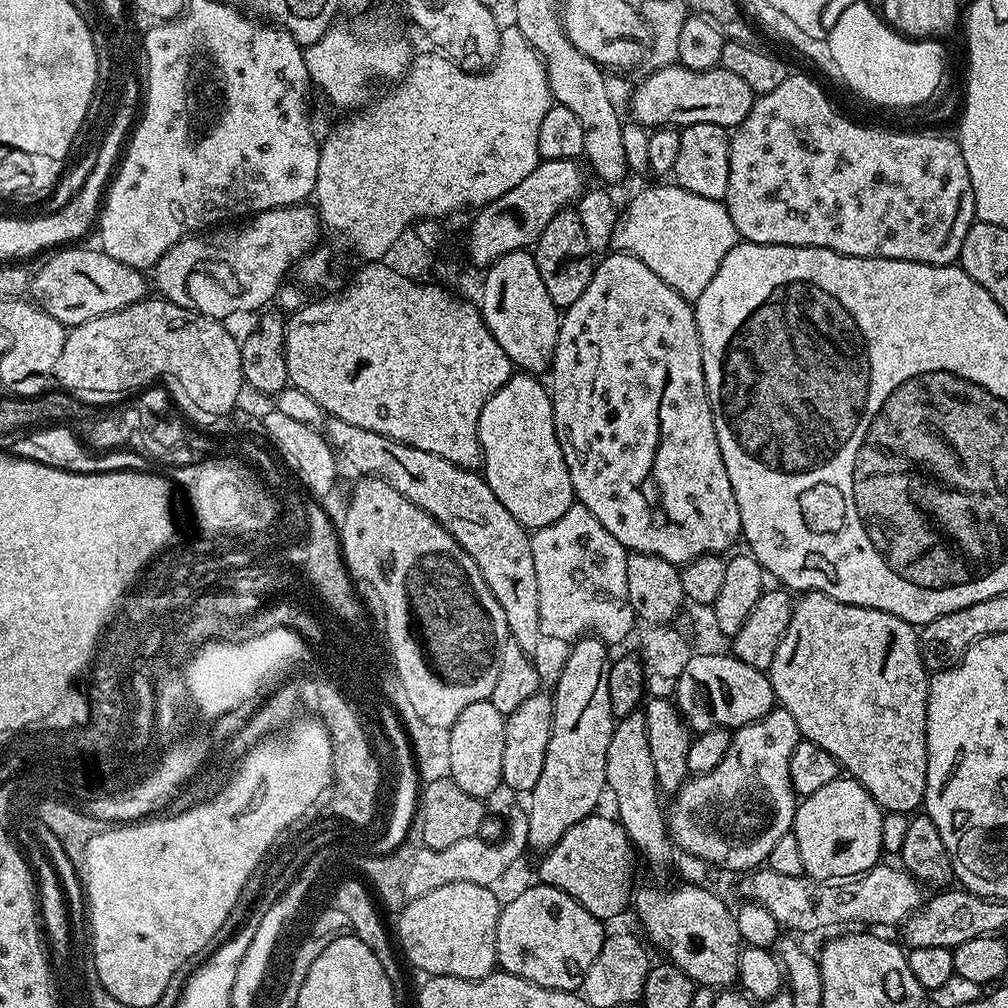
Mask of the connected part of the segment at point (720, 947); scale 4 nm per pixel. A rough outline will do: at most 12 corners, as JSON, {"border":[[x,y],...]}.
{"border":[[696,884],[637,887],[647,943],[697,985],[737,983],[736,912]]}

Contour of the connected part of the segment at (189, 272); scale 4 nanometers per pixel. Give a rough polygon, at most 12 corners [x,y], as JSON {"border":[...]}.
{"border":[[307,203],[185,236],[150,280],[224,322],[317,247]]}

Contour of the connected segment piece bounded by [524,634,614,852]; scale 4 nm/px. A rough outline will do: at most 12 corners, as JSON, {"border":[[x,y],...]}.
{"border":[[577,639],[551,693],[528,848],[593,815],[614,727],[610,648]]}

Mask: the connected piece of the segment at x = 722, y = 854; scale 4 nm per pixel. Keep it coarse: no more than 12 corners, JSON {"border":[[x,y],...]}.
{"border":[[782,707],[735,729],[667,809],[675,847],[728,872],[792,830]]}

